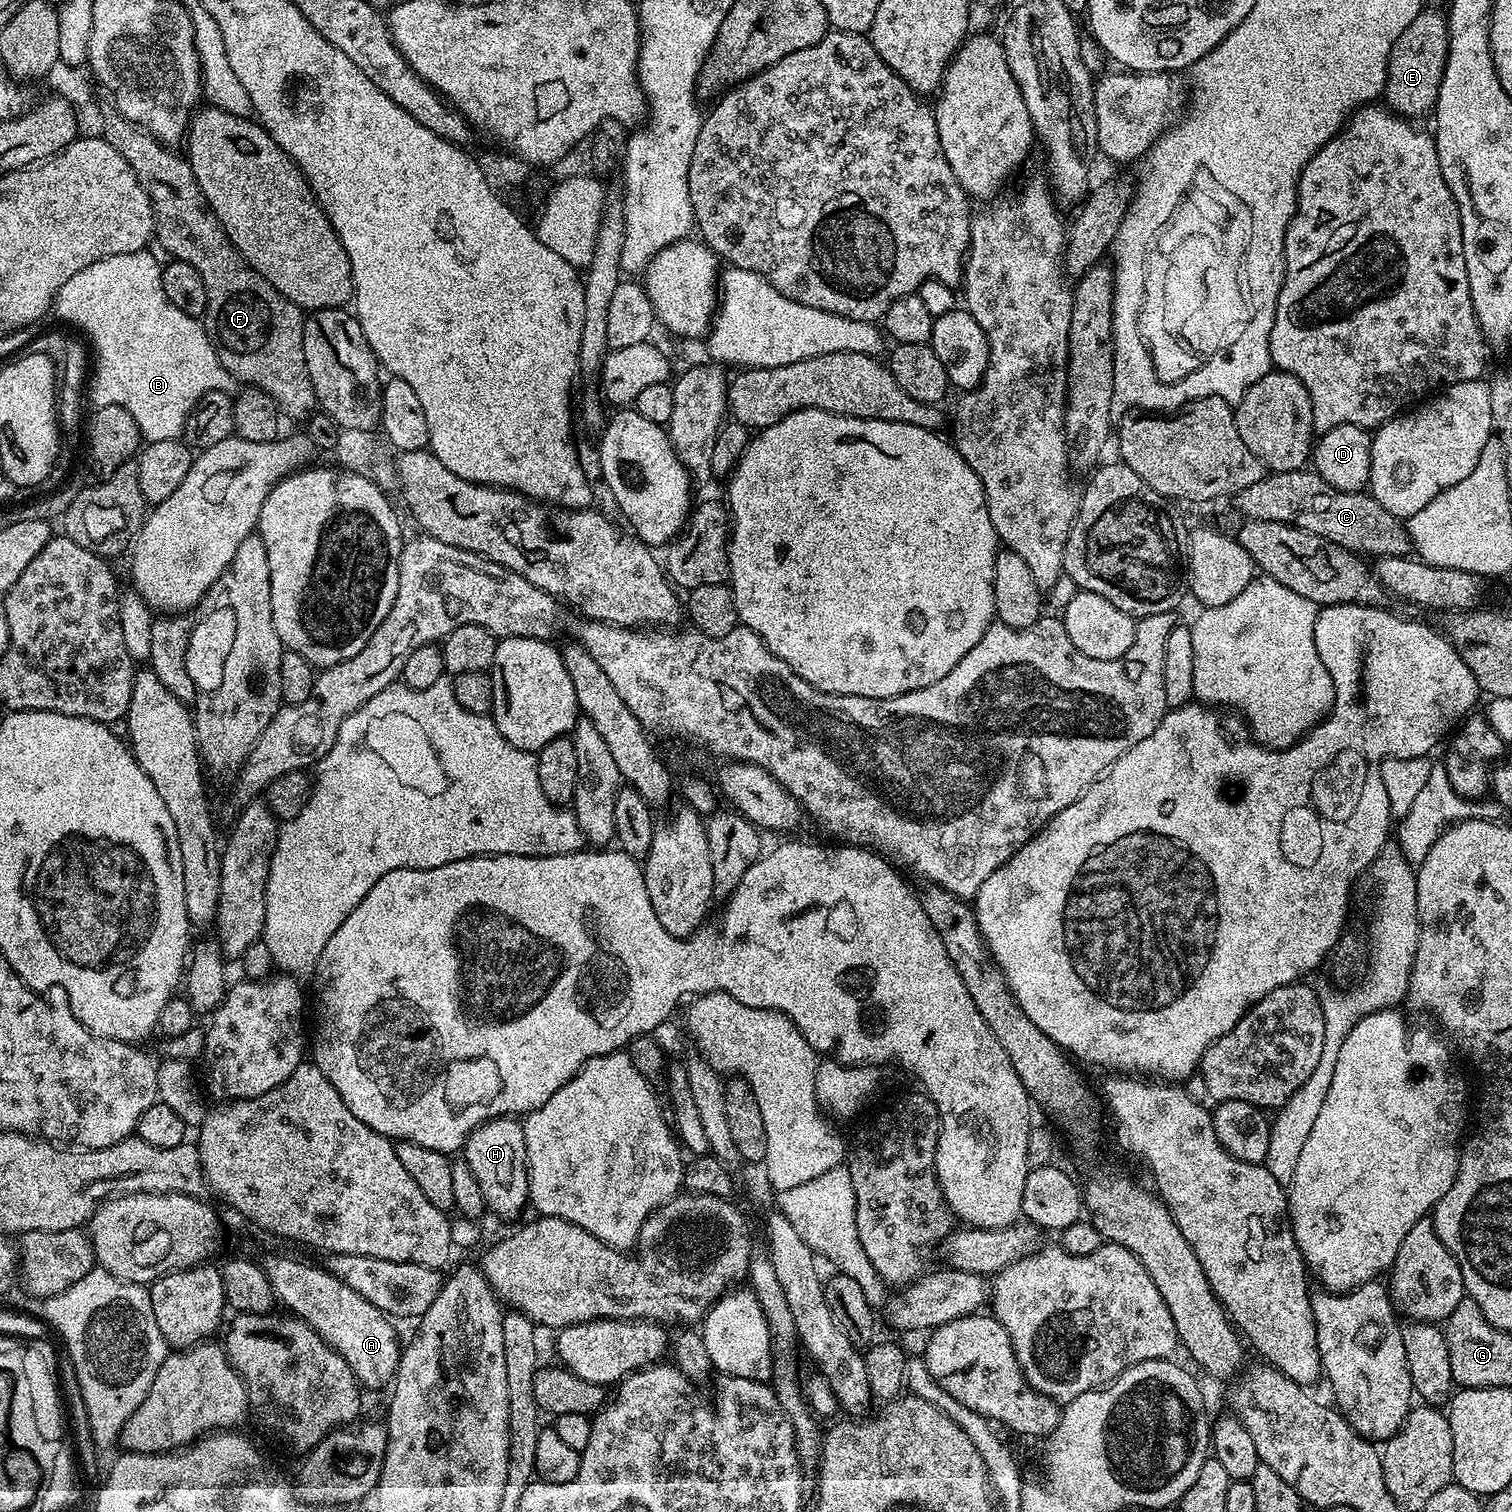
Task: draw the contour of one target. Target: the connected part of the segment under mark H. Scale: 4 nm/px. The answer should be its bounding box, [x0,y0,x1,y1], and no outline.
[462,1116,529,1220]

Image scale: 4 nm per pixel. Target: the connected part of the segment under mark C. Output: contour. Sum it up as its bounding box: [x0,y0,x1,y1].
[1234,470,1413,558]

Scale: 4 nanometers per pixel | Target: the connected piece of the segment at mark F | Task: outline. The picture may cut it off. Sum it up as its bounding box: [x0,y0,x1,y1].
[103,114,318,421]

